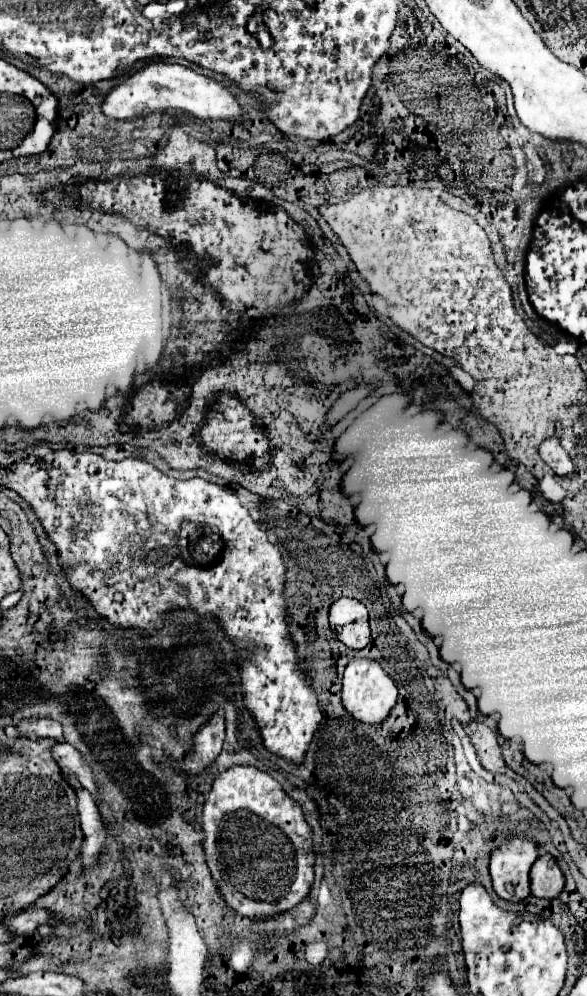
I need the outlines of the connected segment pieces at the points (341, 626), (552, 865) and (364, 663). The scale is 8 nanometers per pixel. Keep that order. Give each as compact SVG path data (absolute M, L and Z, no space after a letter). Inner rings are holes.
M338 598L330 606L330 626L348 648L364 648L370 642L368 610L356 598Z
M542 854L530 870L530 888L536 898L556 898L564 890L564 874L552 854Z
M354 658L344 670L344 686L342 686L342 704L344 708L358 720L368 722L368 724L378 724L382 722L392 706L396 704L398 698L398 688L394 680L384 672L384 668L370 658Z

